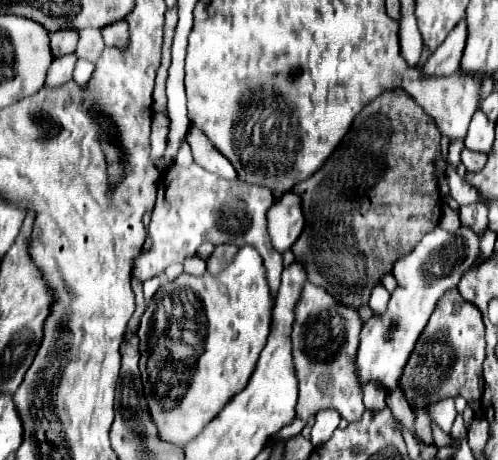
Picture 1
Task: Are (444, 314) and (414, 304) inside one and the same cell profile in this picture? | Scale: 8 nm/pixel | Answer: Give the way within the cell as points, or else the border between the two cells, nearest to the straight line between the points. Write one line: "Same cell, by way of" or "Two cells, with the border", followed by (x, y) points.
Two cells, with the border (398, 383), (421, 333), (425, 330), (433, 311), (437, 308), (438, 302), (444, 298), (448, 290), (457, 288)

